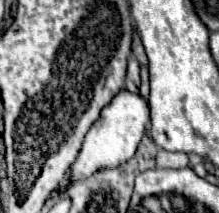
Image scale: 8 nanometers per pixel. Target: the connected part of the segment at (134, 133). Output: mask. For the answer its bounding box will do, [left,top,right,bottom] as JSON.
[65,90,149,182]

